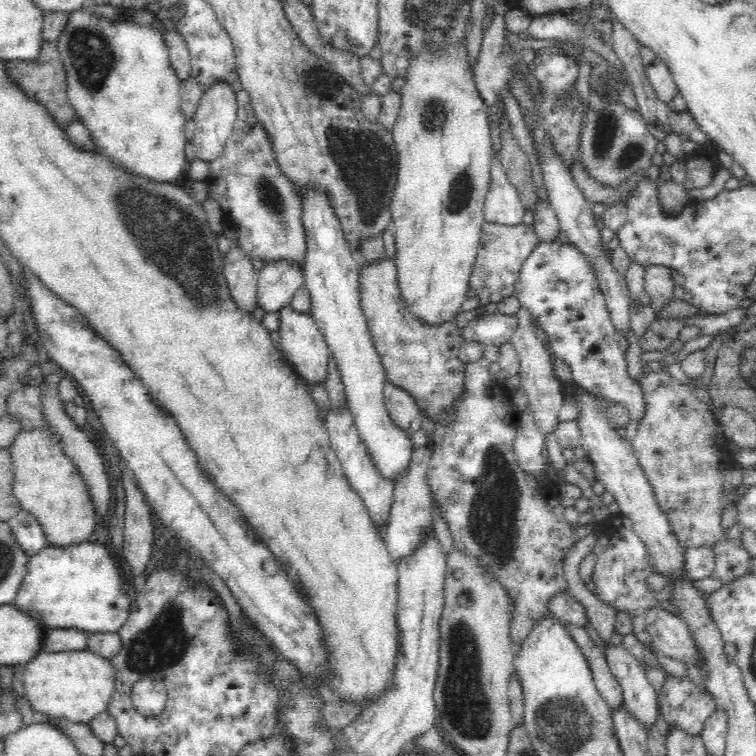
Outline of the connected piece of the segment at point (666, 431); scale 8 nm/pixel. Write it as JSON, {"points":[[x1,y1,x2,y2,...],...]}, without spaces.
{"points":[[667,370,646,373,638,383,644,391,647,409,631,442,634,454,680,545,710,547,715,555,714,578,722,584,731,584,749,574,752,556,740,540,727,539,724,536,726,529,720,525,724,509,721,498,724,472,720,470,724,454,721,450,726,446,727,438,720,434,714,411]]}

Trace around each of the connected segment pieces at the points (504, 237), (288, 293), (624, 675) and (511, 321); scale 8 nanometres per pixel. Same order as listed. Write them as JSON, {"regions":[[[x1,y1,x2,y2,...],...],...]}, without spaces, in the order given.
{"regions":[[[484,222,480,244,477,248,476,260,469,276,466,296,478,298,480,306,496,304,514,293,514,284,518,282,518,274,526,257,538,246,540,239,532,226,524,223,514,226]],[[285,260,266,263,257,279,257,304,265,312,278,312,290,304,293,295,305,284,304,271]],[[606,642,604,647,604,655,610,672,618,679,622,688,626,710,629,710,645,729,654,728,660,716,657,691,646,678,638,659,620,645,615,646,609,642]],[[500,311,493,314,483,312,467,322,460,330,460,335,462,335,462,341,500,346,509,342,516,328,518,328,518,318,514,315,508,316]]]}

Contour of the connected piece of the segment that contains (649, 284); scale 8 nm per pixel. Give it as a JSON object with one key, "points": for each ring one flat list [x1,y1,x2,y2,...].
{"points":[[662,265,645,266,644,290,656,311,656,318,659,318,660,309,672,299,675,283,670,270,670,267]]}

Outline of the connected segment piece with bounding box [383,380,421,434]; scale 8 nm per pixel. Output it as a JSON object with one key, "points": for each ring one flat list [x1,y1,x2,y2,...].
{"points":[[386,380,383,388,383,397,386,410,394,421,394,425,411,434,409,430,410,423,421,416,420,408,418,408,418,403,414,401,414,397,408,391,388,380]]}

